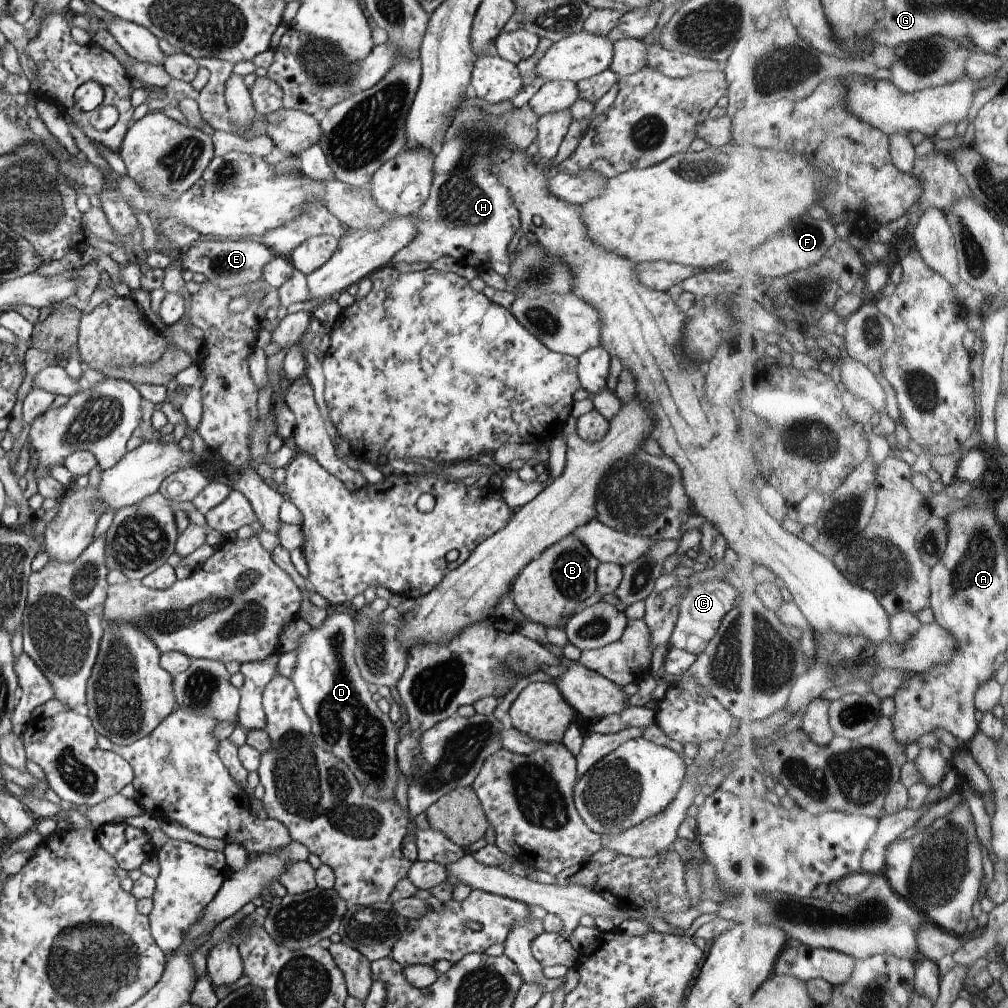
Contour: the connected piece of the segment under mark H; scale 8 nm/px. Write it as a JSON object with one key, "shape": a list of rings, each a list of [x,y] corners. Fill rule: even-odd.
{"shape":[[[525,104],[503,116],[488,115],[472,131],[450,134],[441,152],[435,156],[430,196],[414,214],[418,224],[415,237],[391,258],[390,265],[434,262],[442,256],[452,256],[461,265],[472,265],[479,272],[494,270],[508,279],[512,261],[508,244],[512,236],[520,232],[520,217],[508,189],[491,171],[491,154],[495,154],[498,145],[506,145],[511,150],[526,150],[537,137],[539,118]]]}

